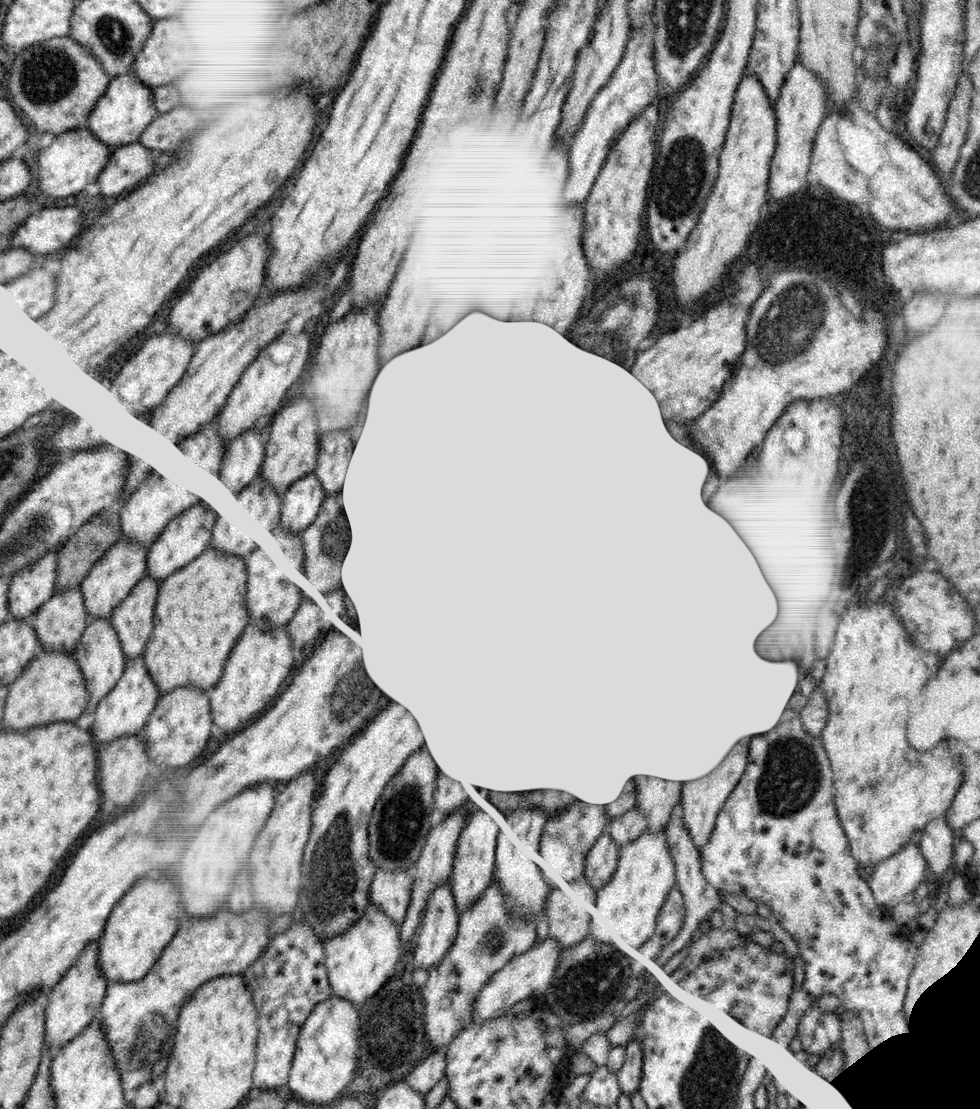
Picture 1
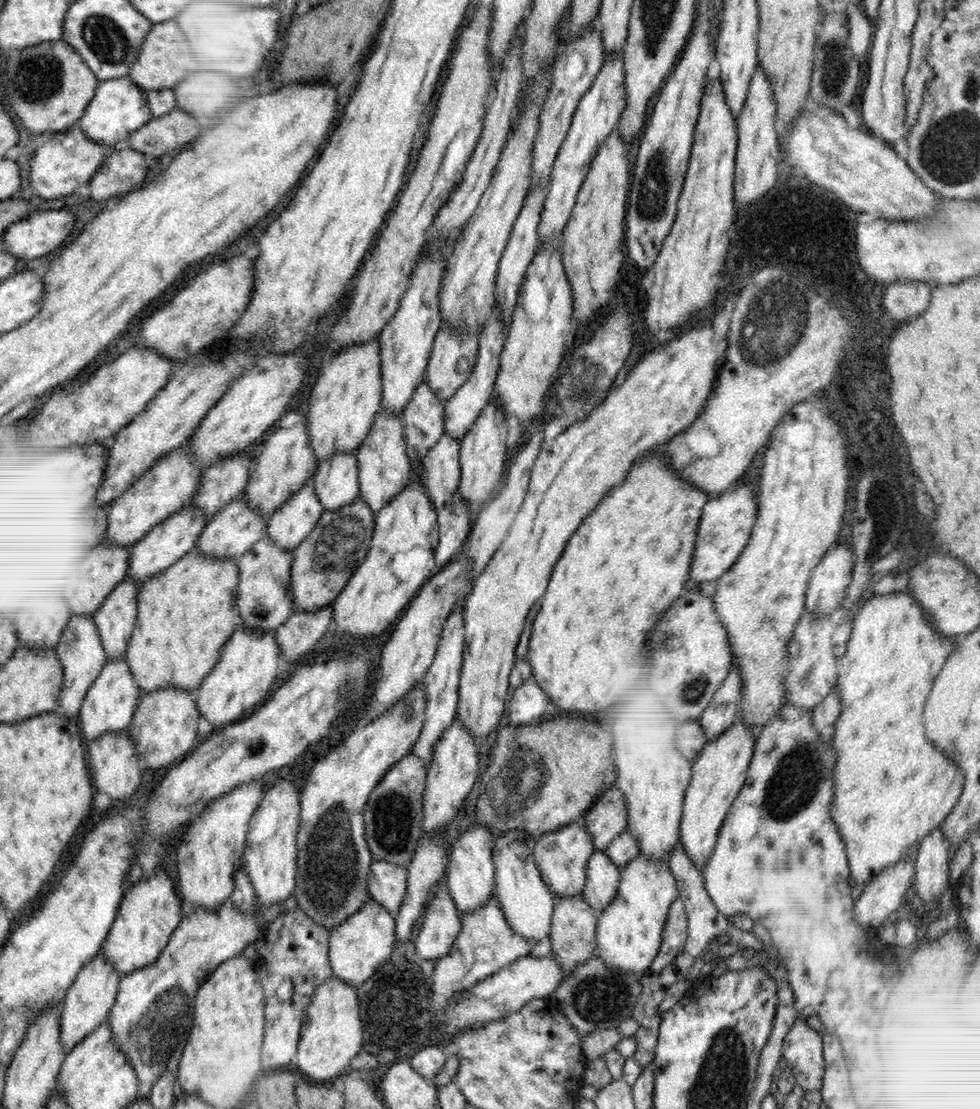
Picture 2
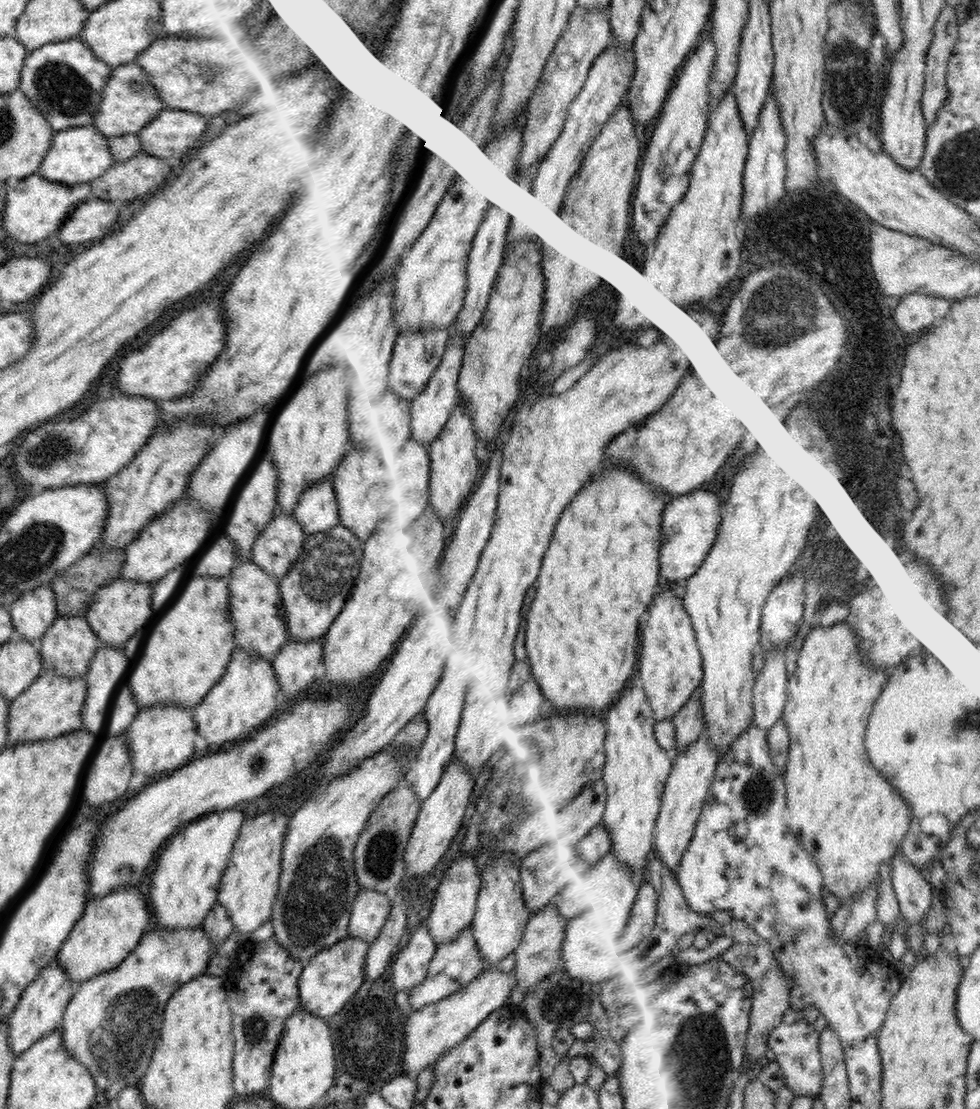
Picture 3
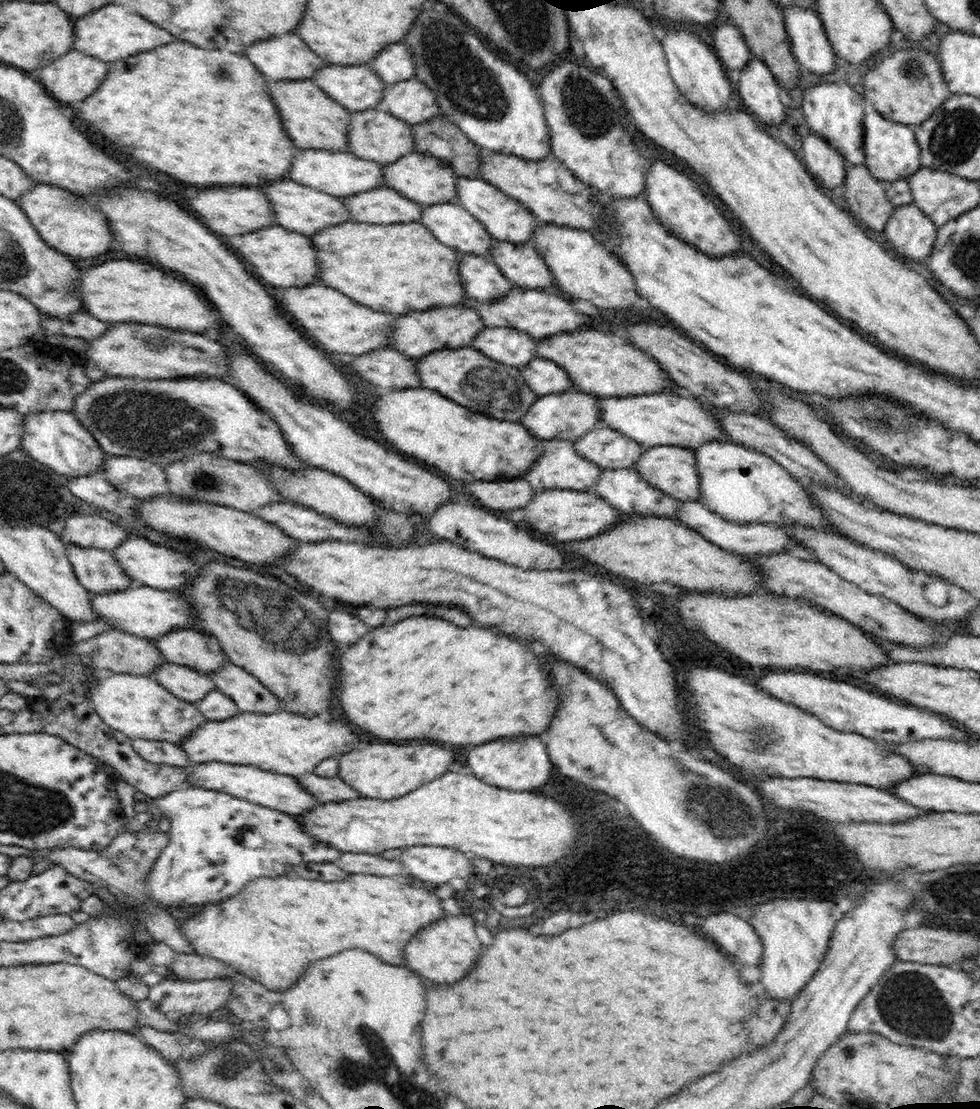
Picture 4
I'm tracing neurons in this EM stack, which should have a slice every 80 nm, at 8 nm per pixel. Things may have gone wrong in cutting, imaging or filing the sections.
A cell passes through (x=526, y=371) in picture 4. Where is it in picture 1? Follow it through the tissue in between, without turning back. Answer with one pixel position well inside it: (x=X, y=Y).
(x=336, y=468)

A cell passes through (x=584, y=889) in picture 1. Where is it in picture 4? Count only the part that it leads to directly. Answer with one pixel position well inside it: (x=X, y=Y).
(x=122, y=653)

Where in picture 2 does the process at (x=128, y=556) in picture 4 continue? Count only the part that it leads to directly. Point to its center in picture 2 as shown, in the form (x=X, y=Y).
(x=470, y=882)

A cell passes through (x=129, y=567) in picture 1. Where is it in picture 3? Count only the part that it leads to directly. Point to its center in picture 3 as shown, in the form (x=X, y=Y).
(x=119, y=611)

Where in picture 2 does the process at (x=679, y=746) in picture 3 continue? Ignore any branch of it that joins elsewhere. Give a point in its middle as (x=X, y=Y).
(x=720, y=714)

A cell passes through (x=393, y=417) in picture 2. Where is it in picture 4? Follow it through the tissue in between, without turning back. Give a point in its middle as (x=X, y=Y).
(x=572, y=415)

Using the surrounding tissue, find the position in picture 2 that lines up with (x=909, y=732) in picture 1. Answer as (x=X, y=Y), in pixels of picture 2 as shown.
(x=932, y=718)

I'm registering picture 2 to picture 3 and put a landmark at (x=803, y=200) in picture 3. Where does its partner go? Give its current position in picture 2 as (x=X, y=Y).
(x=787, y=200)

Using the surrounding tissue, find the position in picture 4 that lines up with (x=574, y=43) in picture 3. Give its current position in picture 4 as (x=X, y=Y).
(x=956, y=603)

